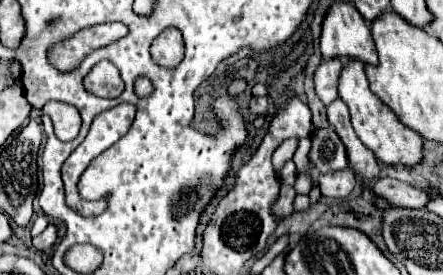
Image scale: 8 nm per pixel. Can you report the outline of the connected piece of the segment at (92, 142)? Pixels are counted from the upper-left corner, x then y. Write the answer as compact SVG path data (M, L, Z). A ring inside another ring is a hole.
M119 104L117 106L117 110L109 110L109 112L101 112L95 120L93 120L93 124L91 124L91 130L89 130L89 134L87 134L87 138L71 152L71 156L65 160L65 164L63 164L63 168L61 168L61 178L63 178L63 184L65 184L65 196L67 196L67 204L71 204L71 208L75 210L75 212L79 212L81 216L97 216L99 212L103 212L105 210L105 206L107 206L107 200L105 198L101 198L98 201L85 201L83 198L79 198L79 194L77 194L77 180L79 180L79 176L83 174L83 170L89 166L89 162L95 158L95 156L99 156L103 150L107 150L111 146L111 144L115 144L125 132L127 132L127 128L131 126L131 122L133 122L133 118L135 118L135 106L133 104Z

